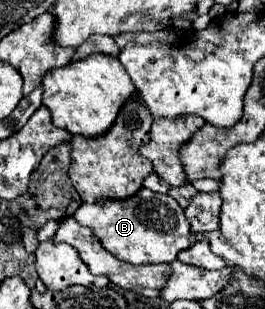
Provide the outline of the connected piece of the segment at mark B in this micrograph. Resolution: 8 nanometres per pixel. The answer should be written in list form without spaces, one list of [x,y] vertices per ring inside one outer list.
[[[145,187],[125,201],[105,201],[103,205],[83,203],[73,217],[81,225],[91,227],[109,253],[133,265],[171,263],[177,259],[179,251],[195,245],[197,241],[179,203],[169,195],[159,195]]]

